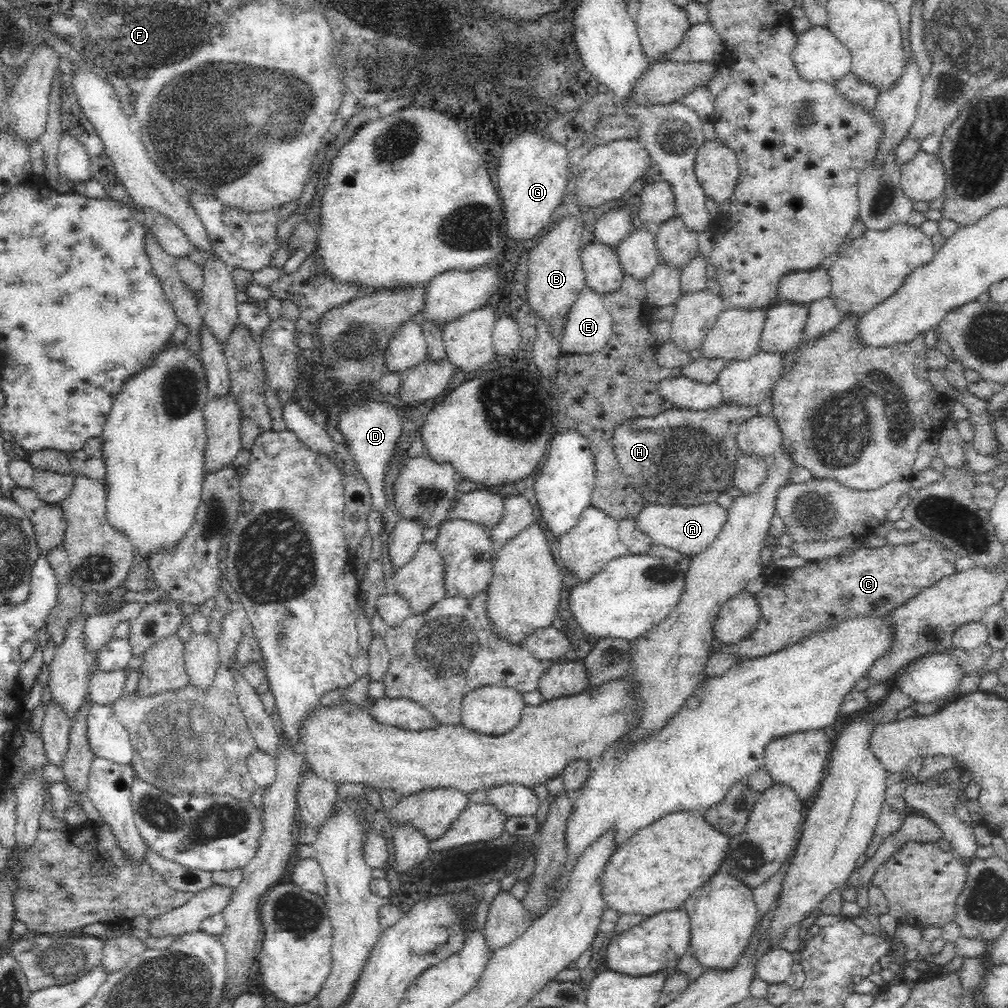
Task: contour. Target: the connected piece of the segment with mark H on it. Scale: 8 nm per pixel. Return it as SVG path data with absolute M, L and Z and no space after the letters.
M723 402L708 410L674 407L654 417L637 417L622 421L615 430L614 451L622 472L628 476L630 485L645 498L646 502L683 507L714 502L718 494L722 494L733 484L736 458L740 453L736 440L738 430L746 420L756 416L756 407L742 407L735 403Z

